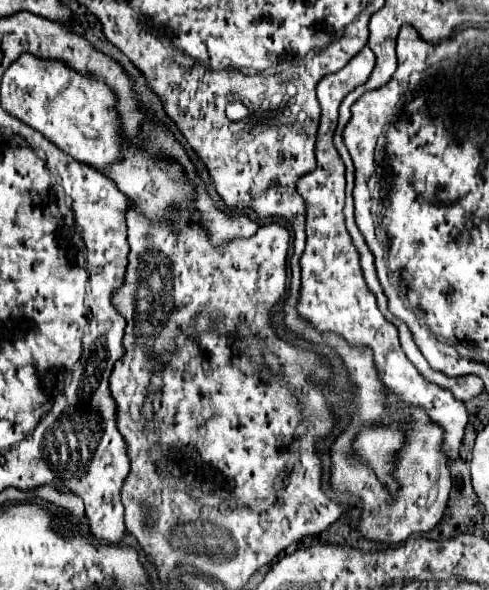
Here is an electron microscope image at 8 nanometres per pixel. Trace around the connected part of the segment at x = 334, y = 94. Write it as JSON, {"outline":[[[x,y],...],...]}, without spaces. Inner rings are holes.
{"outline":[[[365,46],[351,62],[335,74],[321,78],[317,84],[317,98],[321,104],[321,124],[317,132],[317,168],[297,182],[299,194],[307,202],[307,248],[301,256],[301,300],[299,300],[299,314],[315,324],[321,332],[339,332],[347,338],[347,342],[357,346],[371,346],[375,366],[383,378],[383,384],[393,396],[389,398],[395,404],[401,398],[407,406],[421,406],[427,414],[441,424],[445,430],[443,450],[449,456],[449,462],[459,456],[459,446],[463,440],[465,424],[467,424],[467,410],[463,402],[457,402],[453,394],[437,384],[427,382],[419,370],[405,358],[405,352],[399,344],[397,328],[387,322],[387,318],[377,308],[377,300],[369,290],[363,270],[359,264],[359,252],[353,246],[349,232],[343,220],[343,204],[345,204],[345,166],[341,156],[333,146],[333,132],[337,128],[339,118],[339,104],[341,100],[359,84],[367,82],[375,66],[375,54],[369,46]]]}

